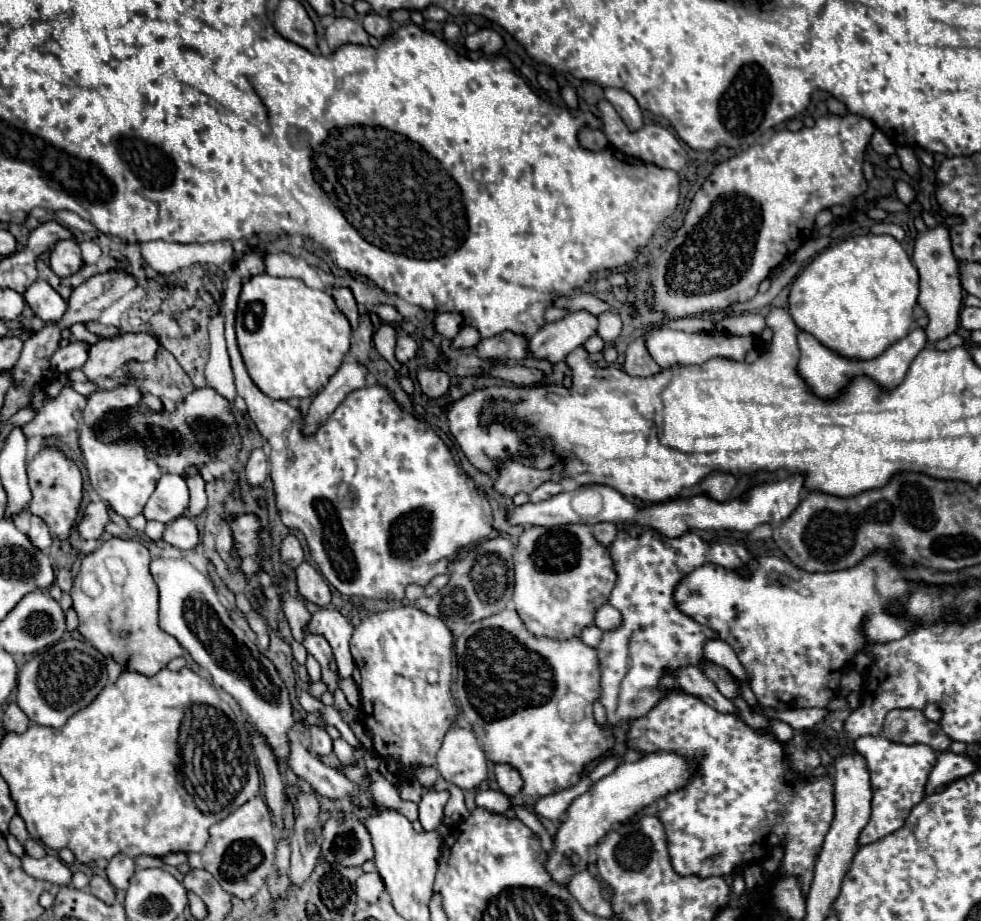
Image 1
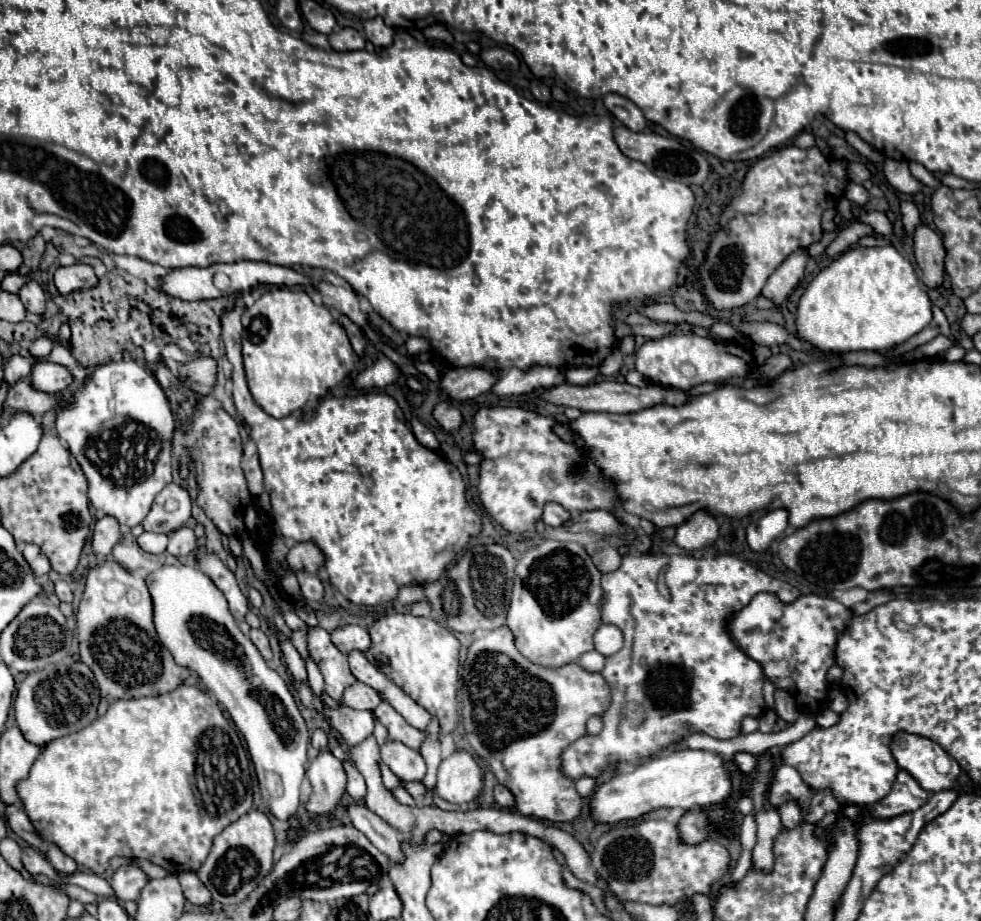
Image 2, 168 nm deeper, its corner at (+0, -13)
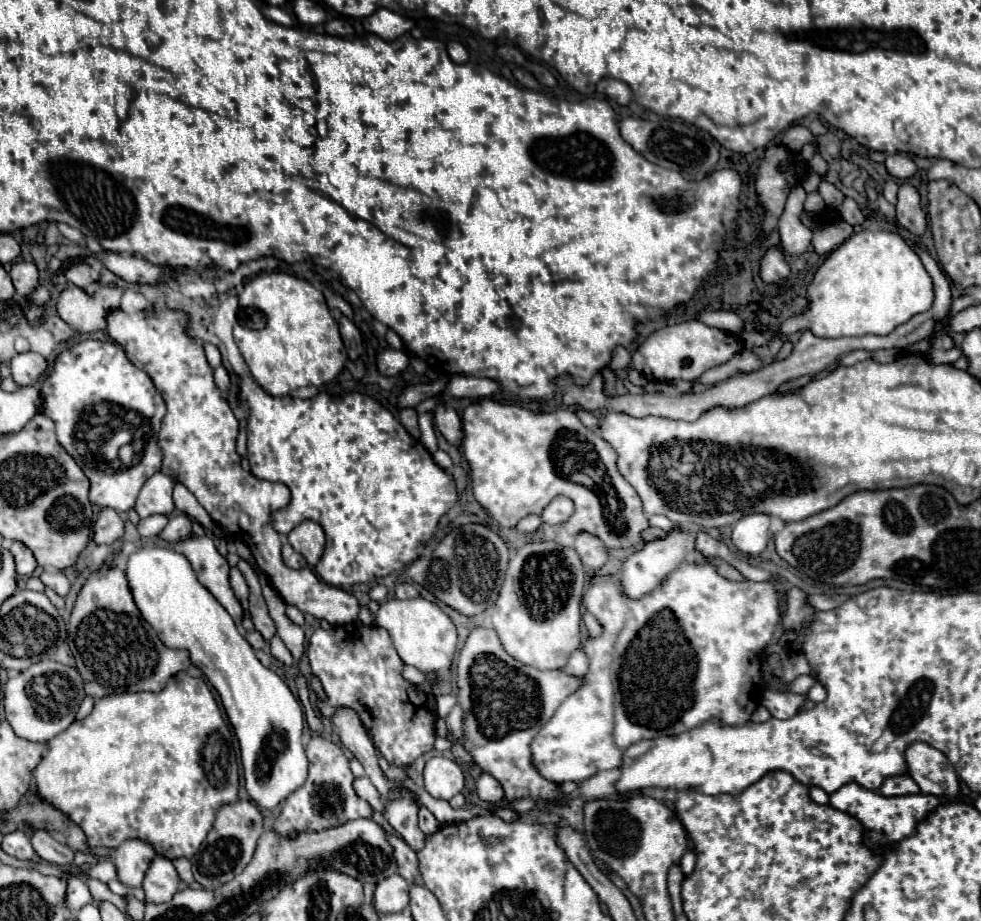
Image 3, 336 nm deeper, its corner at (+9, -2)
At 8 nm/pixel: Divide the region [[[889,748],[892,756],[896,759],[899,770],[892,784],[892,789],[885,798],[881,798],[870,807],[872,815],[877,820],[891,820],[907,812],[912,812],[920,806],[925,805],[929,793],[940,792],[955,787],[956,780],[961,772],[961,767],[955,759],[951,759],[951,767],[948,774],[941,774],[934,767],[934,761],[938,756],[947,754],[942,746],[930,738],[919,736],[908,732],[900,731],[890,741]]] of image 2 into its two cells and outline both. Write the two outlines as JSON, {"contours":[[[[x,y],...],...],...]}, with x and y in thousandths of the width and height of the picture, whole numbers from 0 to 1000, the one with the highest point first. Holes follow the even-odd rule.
{"contours":[[[[917,794],[907,805],[906,812],[916,834],[927,838],[947,861],[973,855],[980,833],[973,824],[969,824],[970,834],[966,840],[956,838],[952,826],[965,818],[955,806],[936,797]]],[[[916,834],[909,857],[887,876],[894,890],[908,890],[943,874],[947,860],[924,836]]]]}

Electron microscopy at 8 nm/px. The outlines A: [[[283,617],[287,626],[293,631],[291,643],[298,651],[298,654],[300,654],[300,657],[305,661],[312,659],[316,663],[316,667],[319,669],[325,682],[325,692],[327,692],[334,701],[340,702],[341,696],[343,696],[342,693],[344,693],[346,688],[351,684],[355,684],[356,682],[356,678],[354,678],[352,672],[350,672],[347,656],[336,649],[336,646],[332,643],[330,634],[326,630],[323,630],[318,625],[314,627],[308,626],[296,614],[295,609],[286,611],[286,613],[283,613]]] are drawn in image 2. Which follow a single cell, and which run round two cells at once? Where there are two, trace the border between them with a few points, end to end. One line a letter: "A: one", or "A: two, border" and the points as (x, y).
A: two, border (293, 631), (303, 630), (305, 632), (306, 649), (309, 658)

